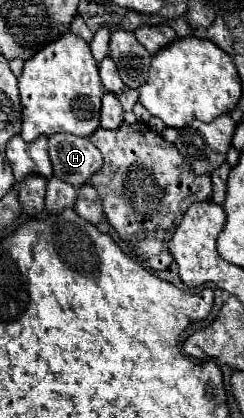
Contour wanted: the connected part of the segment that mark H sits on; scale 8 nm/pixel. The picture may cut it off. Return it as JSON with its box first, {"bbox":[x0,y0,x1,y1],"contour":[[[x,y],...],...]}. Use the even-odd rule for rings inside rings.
{"bbox":[48,133,102,187],"contour":[[[54,133],[48,139],[48,155],[54,175],[74,187],[88,183],[90,175],[102,165],[102,153],[92,145],[92,141],[70,133]]]}

